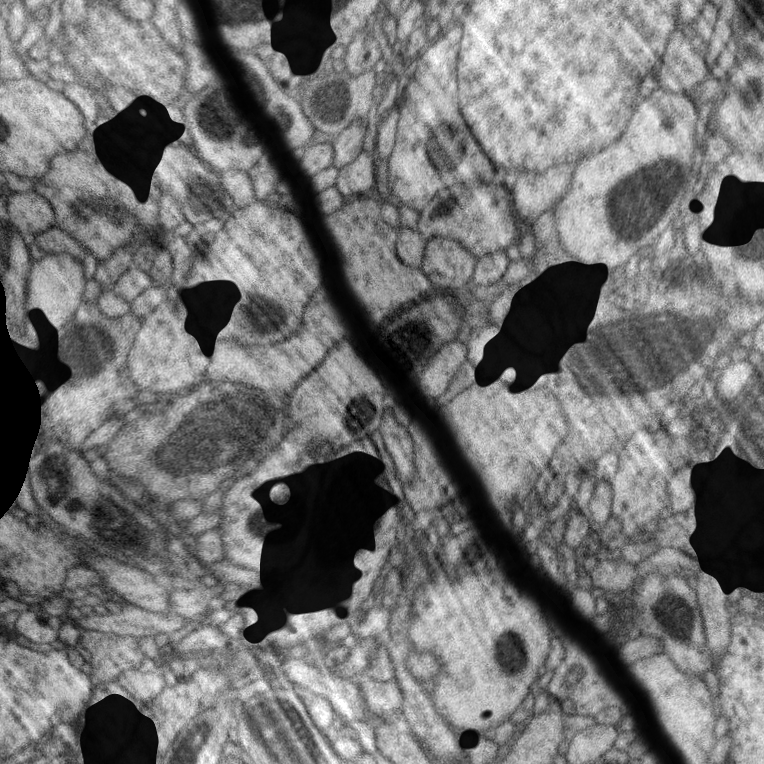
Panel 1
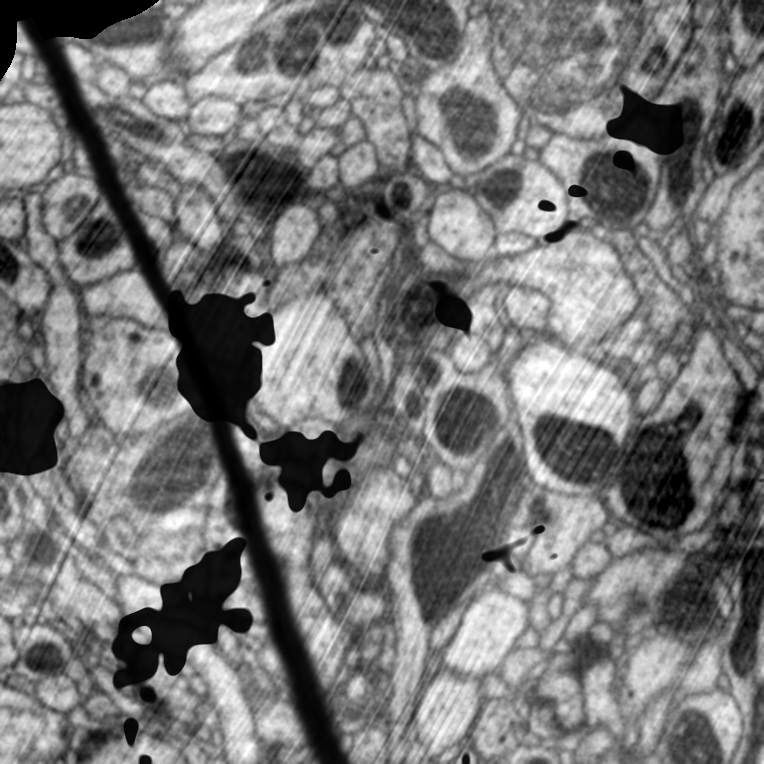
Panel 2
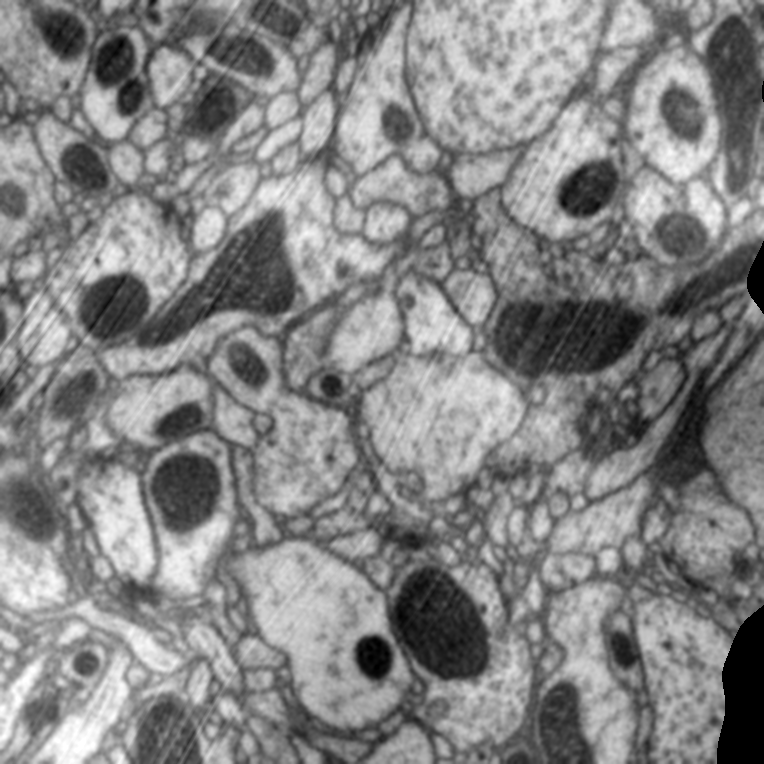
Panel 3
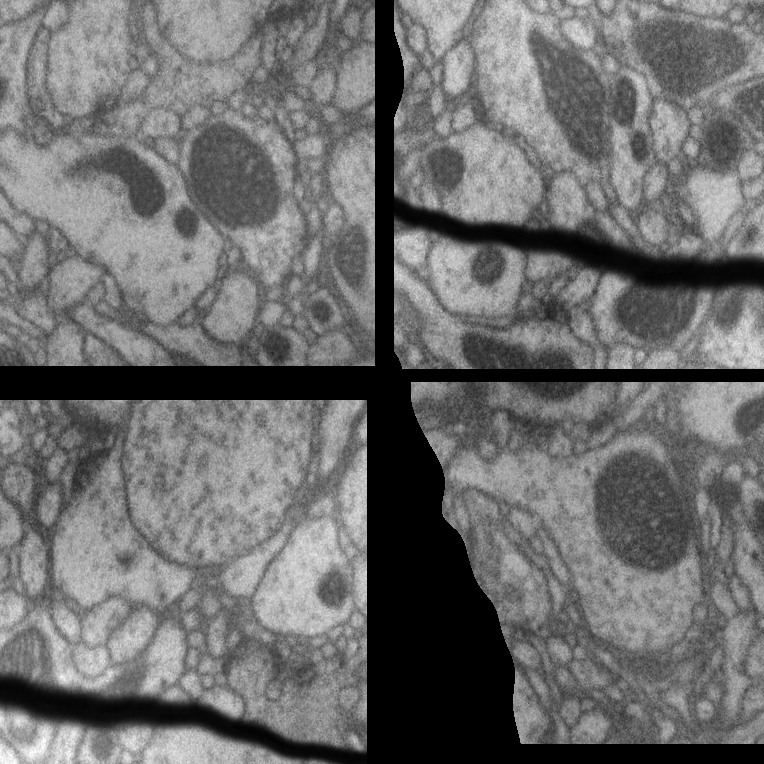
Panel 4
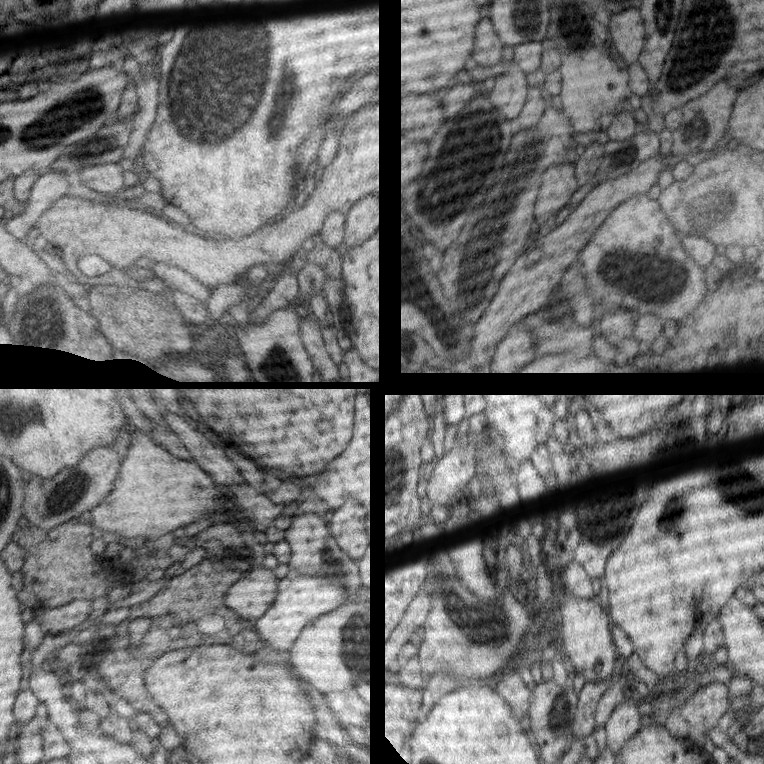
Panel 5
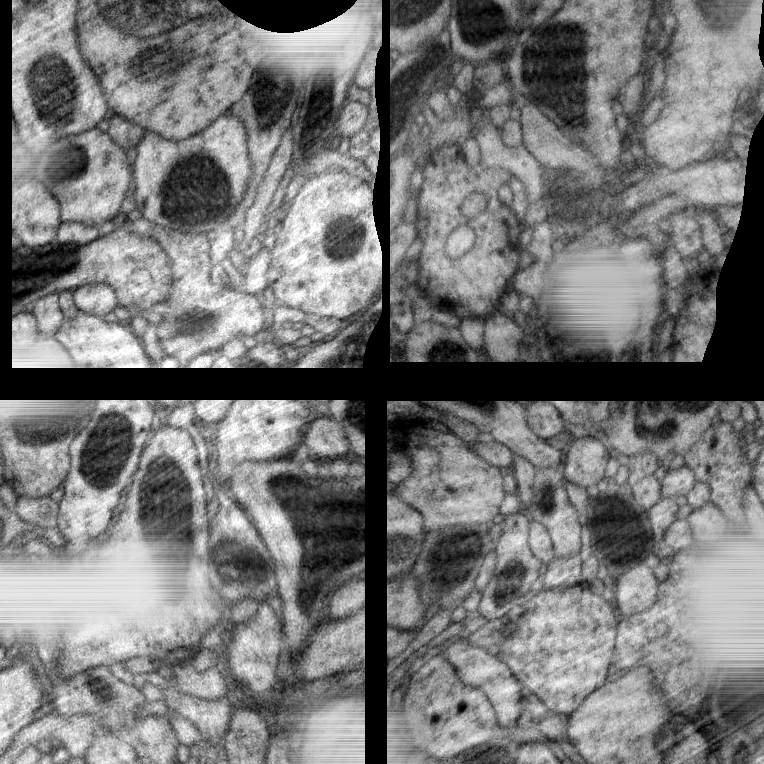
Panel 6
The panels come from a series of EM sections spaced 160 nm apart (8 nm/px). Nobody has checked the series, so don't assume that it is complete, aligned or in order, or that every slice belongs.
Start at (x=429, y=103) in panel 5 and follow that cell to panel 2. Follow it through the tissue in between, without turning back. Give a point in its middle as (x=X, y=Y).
(x=523, y=198)

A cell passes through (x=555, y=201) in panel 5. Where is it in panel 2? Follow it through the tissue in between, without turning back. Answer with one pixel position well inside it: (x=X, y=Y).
(x=298, y=227)

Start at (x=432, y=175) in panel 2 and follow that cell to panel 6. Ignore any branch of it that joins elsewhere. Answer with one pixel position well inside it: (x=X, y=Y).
(x=759, y=521)

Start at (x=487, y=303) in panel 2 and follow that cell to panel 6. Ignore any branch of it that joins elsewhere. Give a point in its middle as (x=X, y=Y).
(x=48, y=314)

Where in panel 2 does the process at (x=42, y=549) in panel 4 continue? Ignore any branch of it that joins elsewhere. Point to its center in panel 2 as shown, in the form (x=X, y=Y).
(x=359, y=165)

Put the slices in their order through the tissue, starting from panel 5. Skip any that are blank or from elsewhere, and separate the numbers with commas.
5, 4, 3, 1, 6, 2

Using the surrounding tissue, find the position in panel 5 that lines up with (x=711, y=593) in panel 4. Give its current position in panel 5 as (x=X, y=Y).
(x=143, y=168)

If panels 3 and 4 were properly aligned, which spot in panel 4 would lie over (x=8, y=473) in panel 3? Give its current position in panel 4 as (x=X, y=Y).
(x=626, y=482)

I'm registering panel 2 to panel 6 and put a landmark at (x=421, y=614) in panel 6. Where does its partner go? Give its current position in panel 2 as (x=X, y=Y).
(x=104, y=266)

